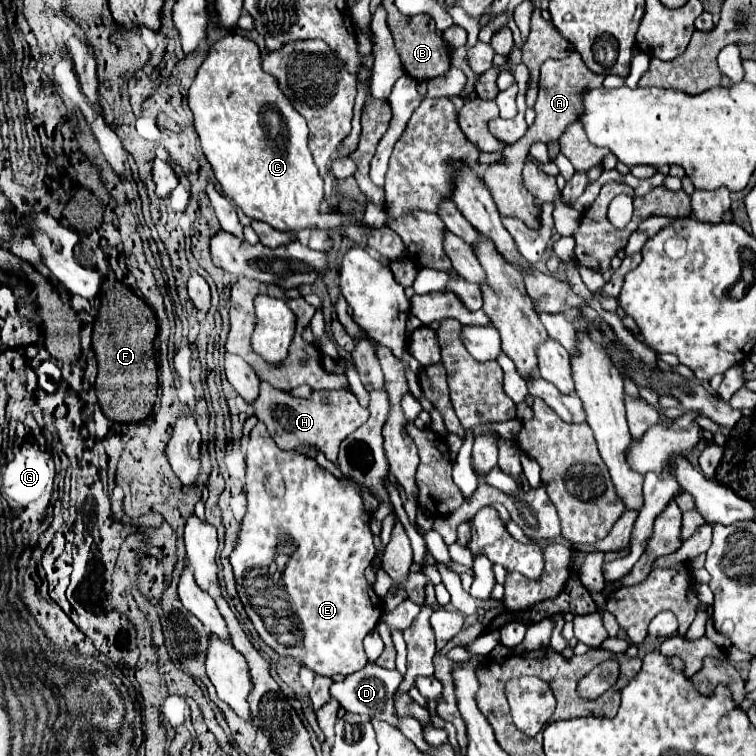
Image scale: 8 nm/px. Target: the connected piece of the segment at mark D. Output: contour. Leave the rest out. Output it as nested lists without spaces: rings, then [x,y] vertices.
[[[366,664],[362,670],[348,674],[344,680],[338,680],[330,686],[330,696],[346,710],[346,712],[354,712],[354,714],[362,714],[362,716],[370,716],[370,718],[378,718],[388,722],[390,726],[398,728],[398,720],[400,716],[394,710],[394,702],[392,702],[392,694],[394,690],[400,686],[402,682],[402,674],[398,670],[388,670],[388,668],[380,668],[376,664]]]

